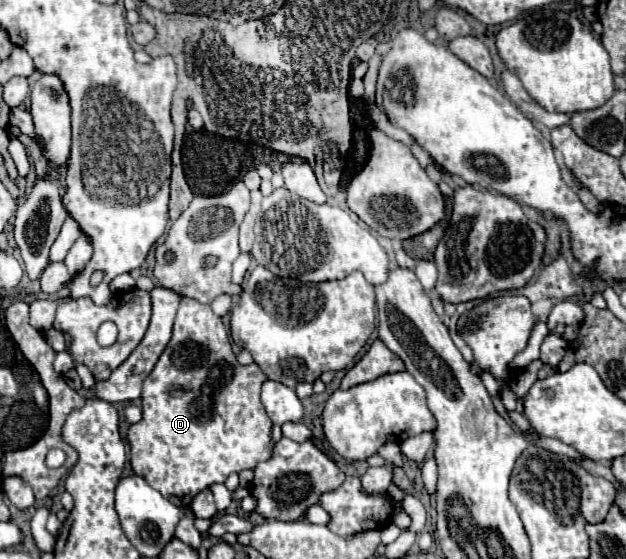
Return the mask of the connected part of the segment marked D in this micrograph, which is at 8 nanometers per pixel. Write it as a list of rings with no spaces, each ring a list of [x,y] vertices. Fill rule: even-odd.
[[[183,298],[175,318],[173,338],[143,384],[143,420],[133,424],[127,434],[133,472],[177,506],[189,506],[191,500],[211,484],[223,484],[229,474],[255,468],[257,462],[267,460],[273,450],[273,424],[259,400],[265,378],[257,364],[241,366],[237,362],[223,320],[211,306]]]

